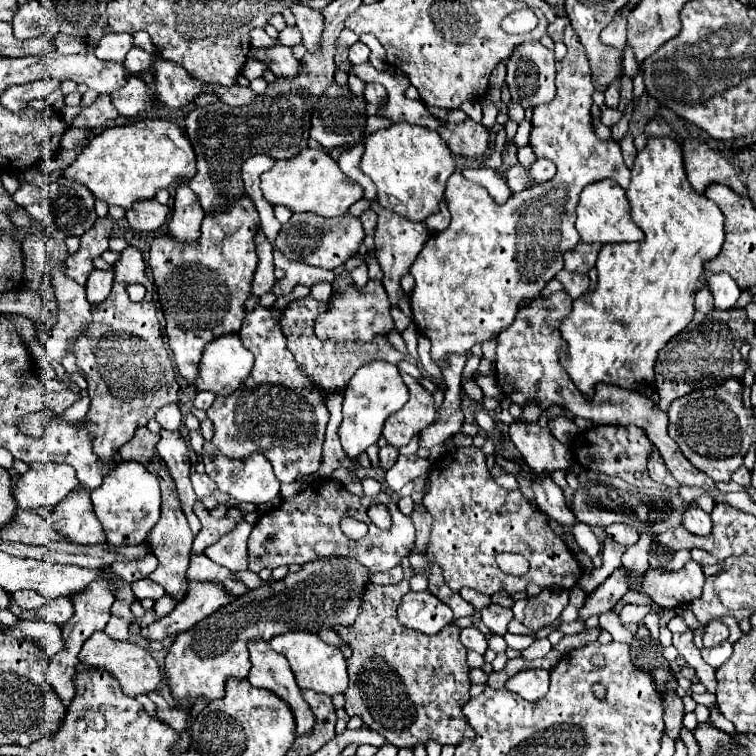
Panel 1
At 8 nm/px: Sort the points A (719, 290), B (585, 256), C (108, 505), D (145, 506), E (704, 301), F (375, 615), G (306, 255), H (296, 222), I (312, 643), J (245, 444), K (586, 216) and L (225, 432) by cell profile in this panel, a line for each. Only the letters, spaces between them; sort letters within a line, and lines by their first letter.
A
B
C D
E
F
G H
I
J L
K

